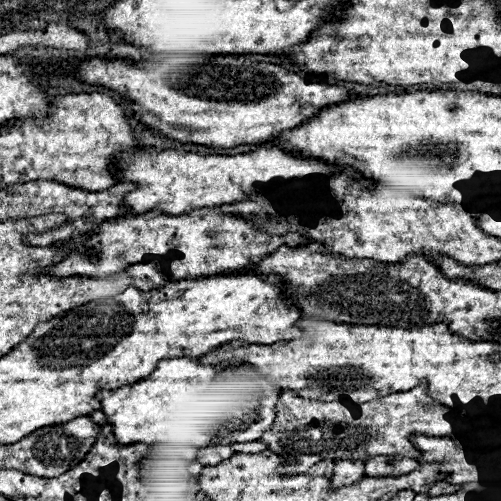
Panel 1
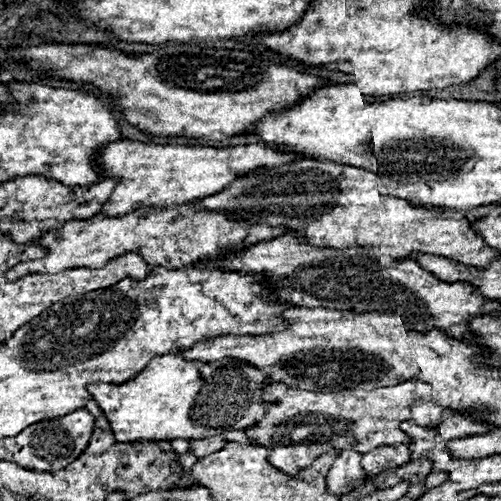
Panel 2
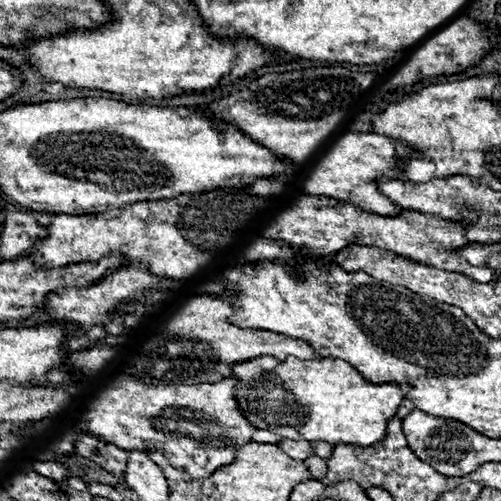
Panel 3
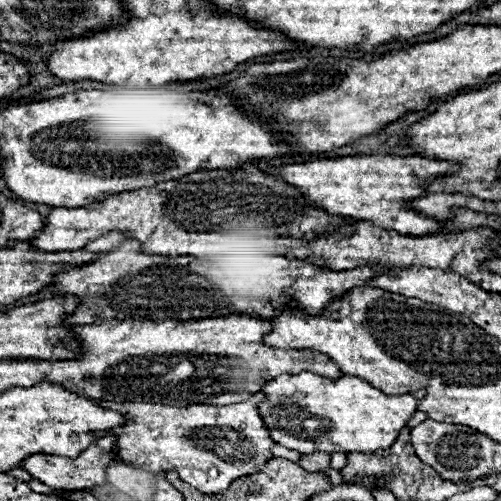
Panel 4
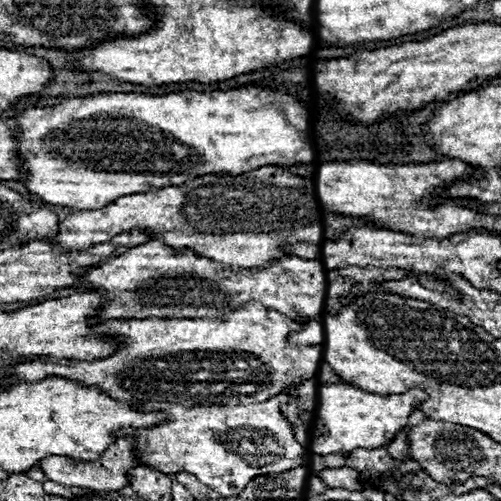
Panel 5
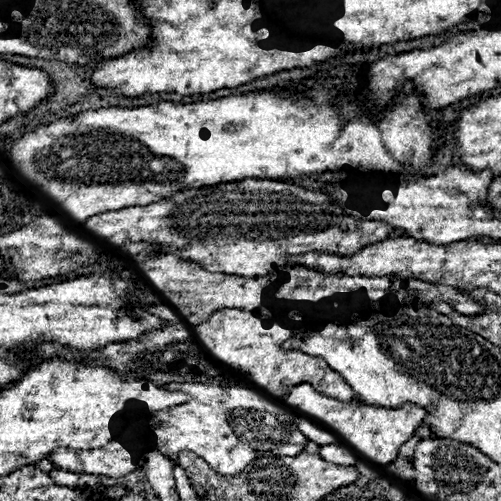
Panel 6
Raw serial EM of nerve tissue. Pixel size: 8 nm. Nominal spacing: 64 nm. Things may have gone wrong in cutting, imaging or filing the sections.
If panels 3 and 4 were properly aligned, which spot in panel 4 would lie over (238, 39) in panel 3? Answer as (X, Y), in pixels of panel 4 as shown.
(228, 28)

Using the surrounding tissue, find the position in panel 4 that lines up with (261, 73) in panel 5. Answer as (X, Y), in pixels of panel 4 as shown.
(245, 73)

